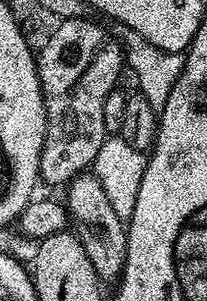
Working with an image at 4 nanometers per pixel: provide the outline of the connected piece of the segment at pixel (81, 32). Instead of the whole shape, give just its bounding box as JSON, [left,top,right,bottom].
[37,17,125,187]

